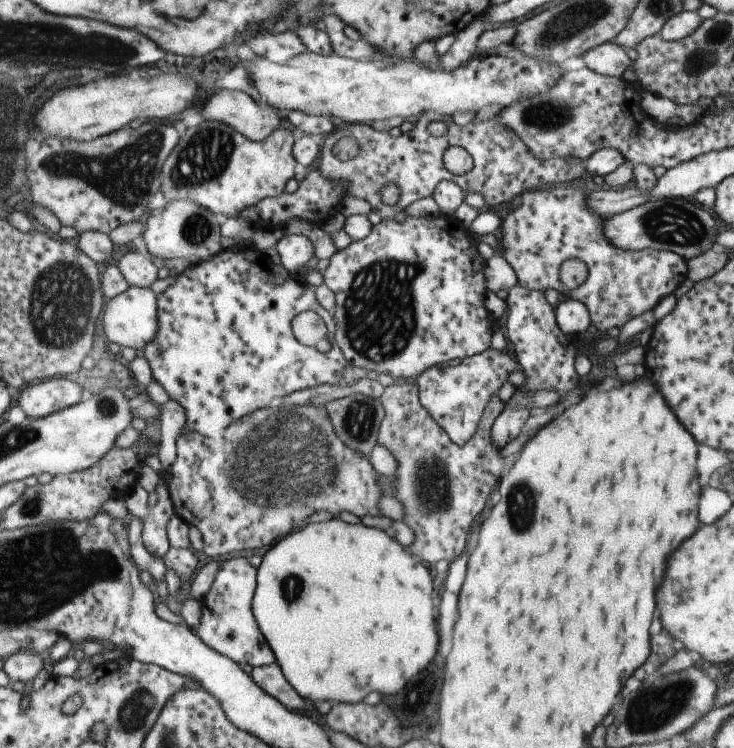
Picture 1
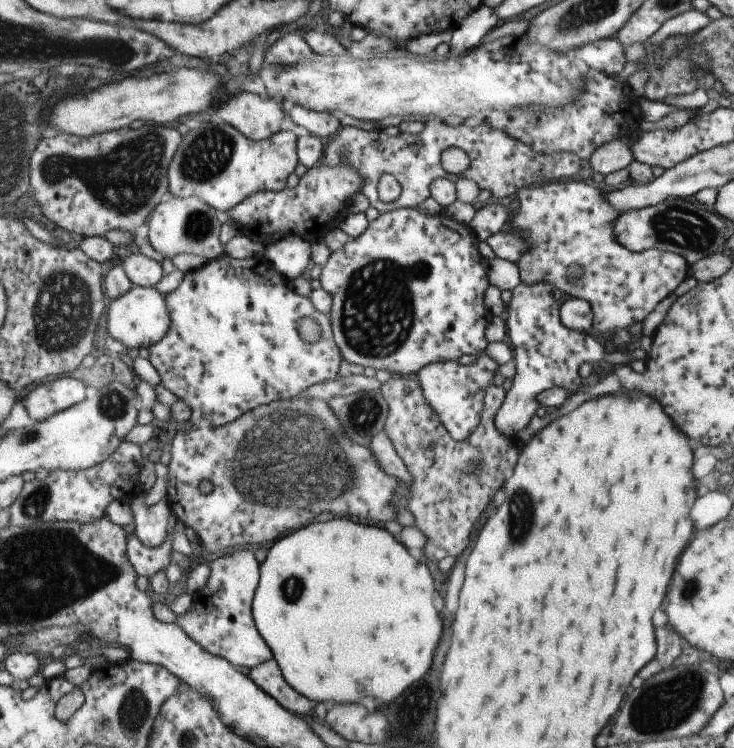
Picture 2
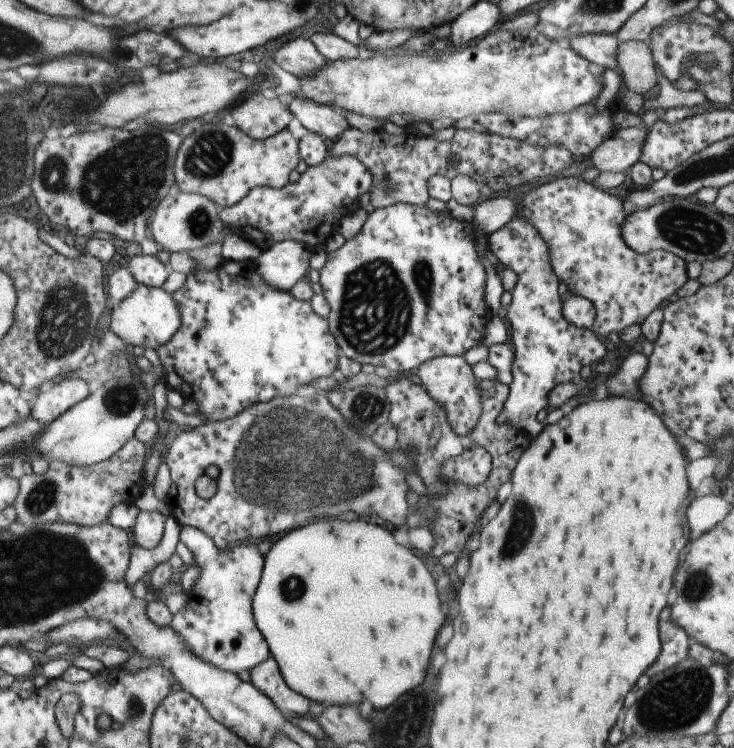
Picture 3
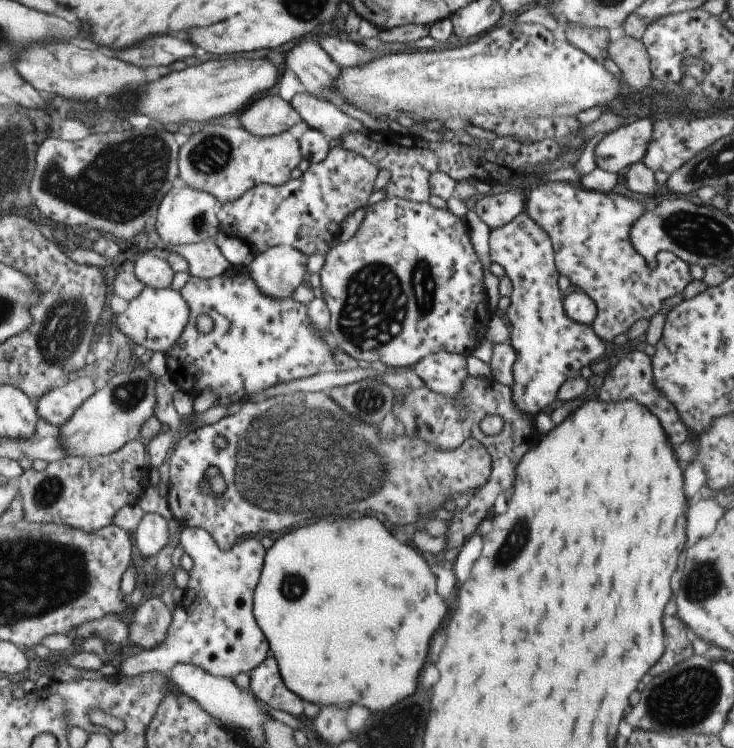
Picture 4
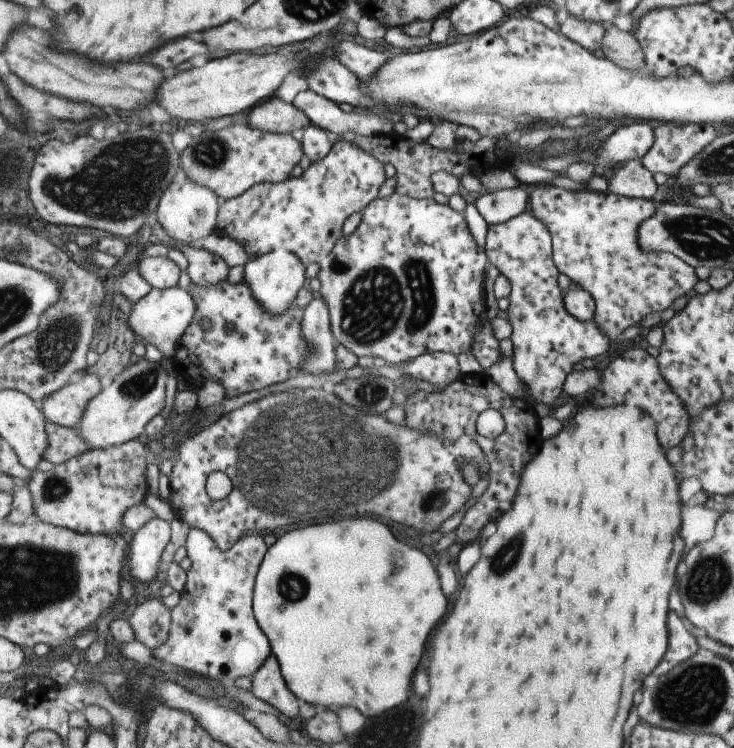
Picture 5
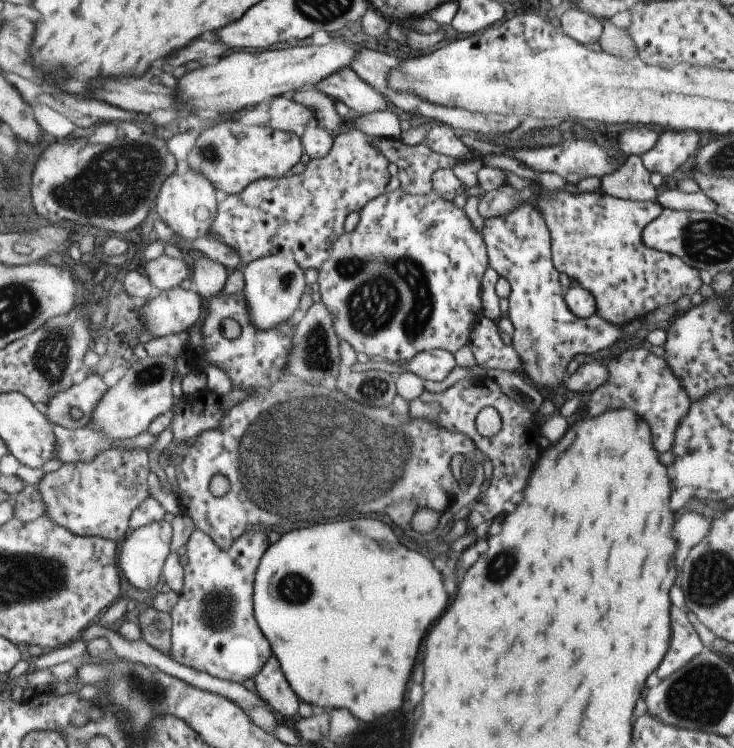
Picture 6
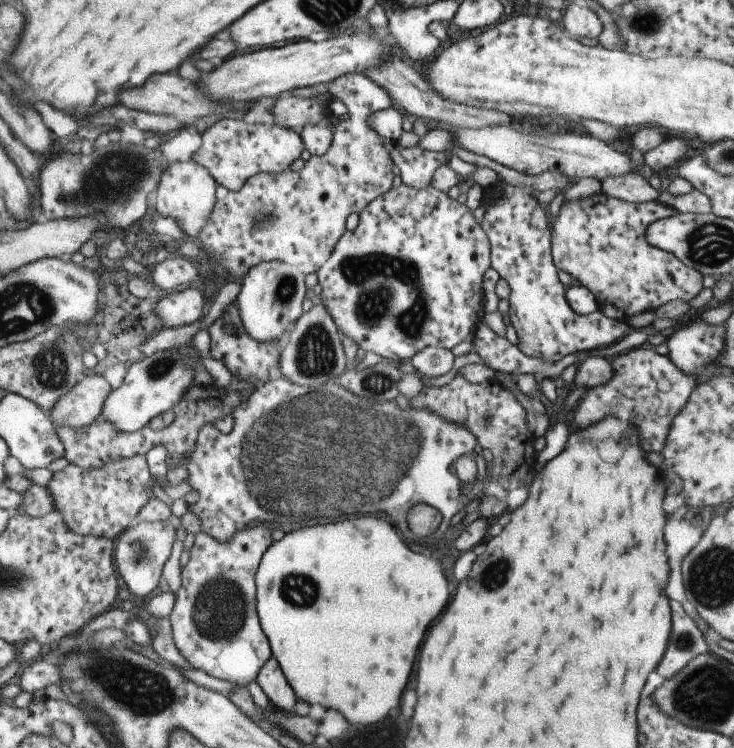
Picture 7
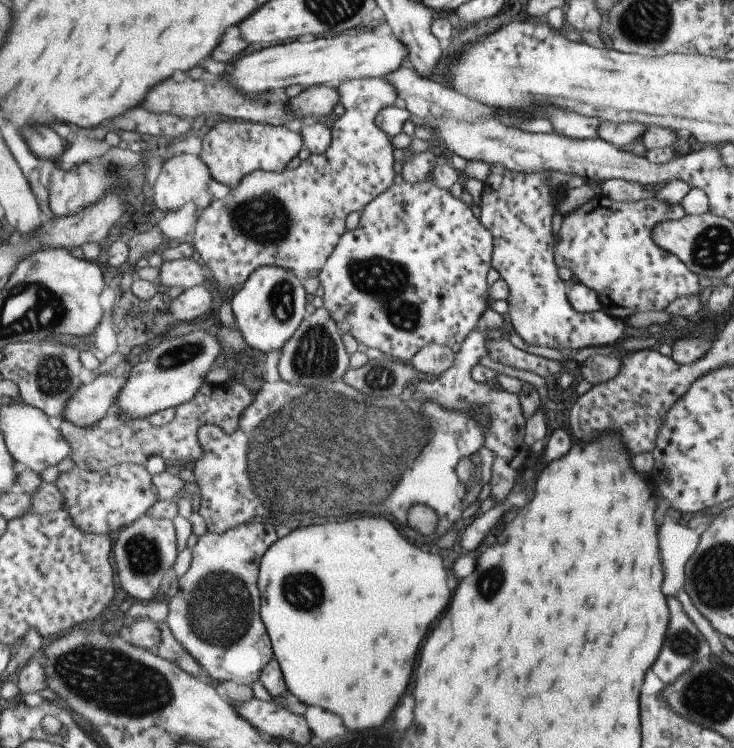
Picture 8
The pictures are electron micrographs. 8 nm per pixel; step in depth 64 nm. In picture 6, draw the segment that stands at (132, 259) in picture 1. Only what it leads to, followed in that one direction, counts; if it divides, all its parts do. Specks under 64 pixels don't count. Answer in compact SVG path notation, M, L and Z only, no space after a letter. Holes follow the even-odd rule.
M160 255L143 264L145 276L157 291L166 291L178 287L184 278L189 278L189 265L187 257L184 260L174 259L166 255Z

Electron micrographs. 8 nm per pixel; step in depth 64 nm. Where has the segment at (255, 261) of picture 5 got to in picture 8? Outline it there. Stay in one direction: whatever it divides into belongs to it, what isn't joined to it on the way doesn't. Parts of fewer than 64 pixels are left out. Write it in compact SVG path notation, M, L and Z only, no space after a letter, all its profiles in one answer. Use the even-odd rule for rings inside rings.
M263 265L253 269L244 283L232 292L229 306L234 316L234 324L238 326L243 340L250 348L246 353L247 356L253 358L257 355L265 356L267 352L271 352L274 348L281 347L293 334L293 331L304 317L305 304L309 300L302 283L303 279L299 275L294 275L290 270L280 266Z

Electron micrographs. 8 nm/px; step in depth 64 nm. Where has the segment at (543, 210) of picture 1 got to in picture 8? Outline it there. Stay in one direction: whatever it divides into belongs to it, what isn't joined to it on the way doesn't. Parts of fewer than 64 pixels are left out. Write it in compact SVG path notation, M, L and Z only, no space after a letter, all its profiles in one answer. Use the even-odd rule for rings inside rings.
M602 194L595 195L590 198L578 208L564 214L560 223L559 231L555 235L553 260L557 267L565 268L577 278L578 282L583 286L586 286L589 290L596 293L600 304L600 310L606 312L613 318L625 321L632 314L642 313L647 311L663 311L665 307L678 304L683 301L687 296L693 296L693 294L699 294L701 289L699 288L699 279L694 272L691 272L674 254L659 248L653 240L651 240L650 232L657 223L681 218L684 214L684 210L677 204L668 203L661 197L653 199L640 200L635 202L615 202Z

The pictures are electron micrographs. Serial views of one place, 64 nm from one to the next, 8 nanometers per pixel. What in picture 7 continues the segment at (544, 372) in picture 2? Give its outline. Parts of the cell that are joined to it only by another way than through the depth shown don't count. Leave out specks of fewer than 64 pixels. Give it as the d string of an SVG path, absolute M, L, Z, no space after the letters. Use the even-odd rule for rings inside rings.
M500 178L497 184L487 193L486 209L480 227L487 237L490 246L490 267L498 274L499 279L505 280L510 291L508 314L510 325L515 329L515 346L532 359L555 362L569 353L578 350L599 350L620 341L629 332L629 324L607 318L599 310L587 316L575 314L567 304L561 281L557 279L557 270L553 266L550 255L550 228L546 202L536 198L535 191L530 188L519 188L505 185Z

